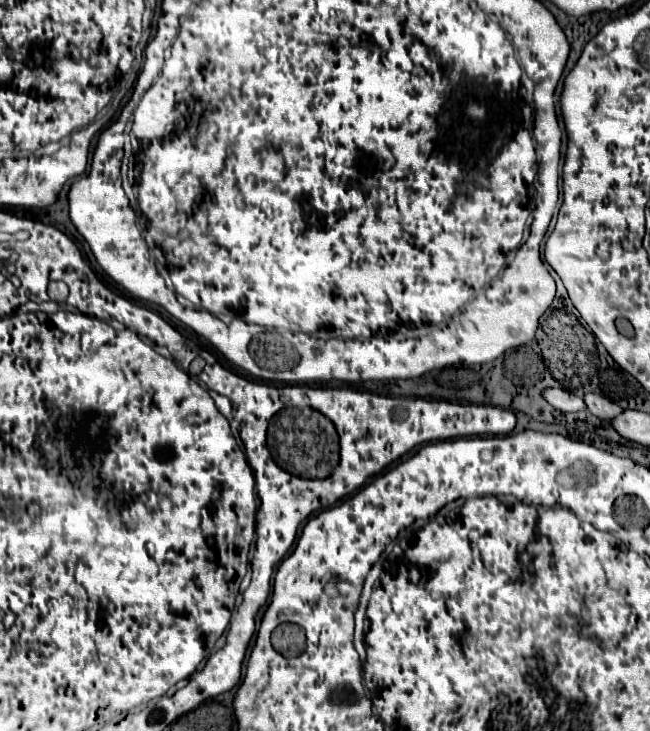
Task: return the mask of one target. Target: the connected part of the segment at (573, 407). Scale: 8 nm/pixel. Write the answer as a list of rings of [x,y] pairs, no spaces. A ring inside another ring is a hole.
[[[545,389],[545,399],[559,411],[569,413],[569,411],[585,411],[585,401],[583,397],[577,397],[569,391],[563,389]]]

